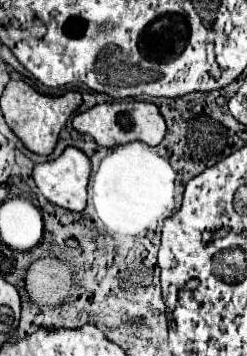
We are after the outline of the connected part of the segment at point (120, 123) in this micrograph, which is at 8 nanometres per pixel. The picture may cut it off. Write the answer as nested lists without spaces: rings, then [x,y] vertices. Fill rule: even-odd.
[[[117,100],[117,102],[103,102],[89,108],[83,114],[73,118],[73,128],[81,134],[89,134],[99,146],[113,148],[119,144],[129,142],[145,142],[149,146],[157,146],[165,136],[165,120],[159,114],[159,108],[151,102],[133,102],[133,100]]]

